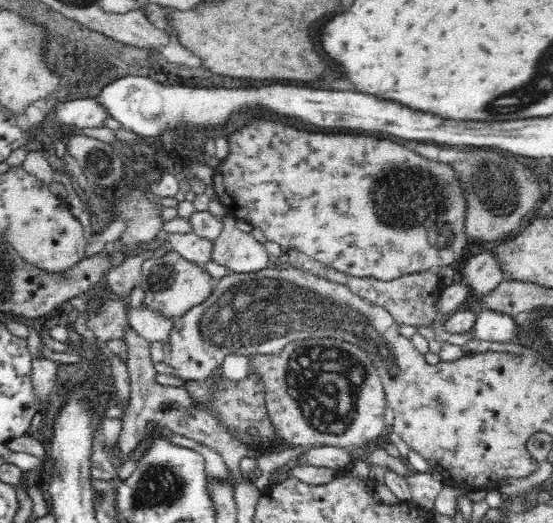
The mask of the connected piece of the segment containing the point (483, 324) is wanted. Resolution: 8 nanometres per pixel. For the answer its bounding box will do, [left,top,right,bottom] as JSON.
[472,310,517,342]

